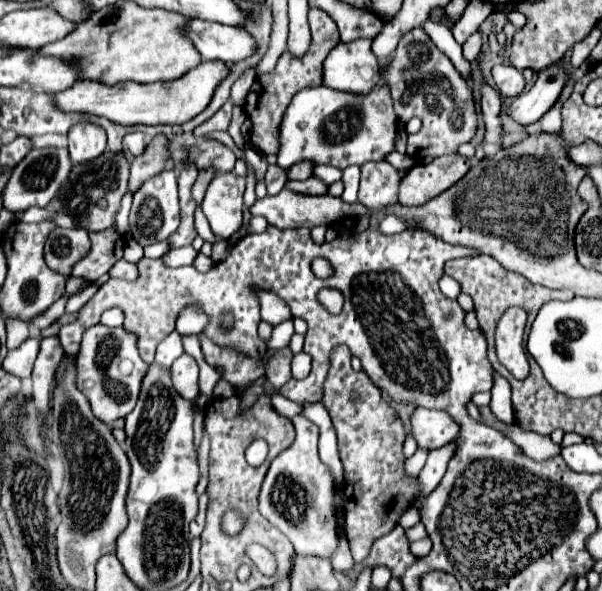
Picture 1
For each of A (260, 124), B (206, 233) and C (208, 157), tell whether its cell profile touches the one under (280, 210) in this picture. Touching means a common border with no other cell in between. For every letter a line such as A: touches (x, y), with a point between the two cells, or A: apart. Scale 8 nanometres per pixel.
A: apart
B: apart
C: apart

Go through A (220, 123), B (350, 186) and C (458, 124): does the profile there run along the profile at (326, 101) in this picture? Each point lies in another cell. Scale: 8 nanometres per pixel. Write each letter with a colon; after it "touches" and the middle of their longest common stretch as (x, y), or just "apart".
A: apart
B: touches (352, 165)
C: touches (391, 97)

